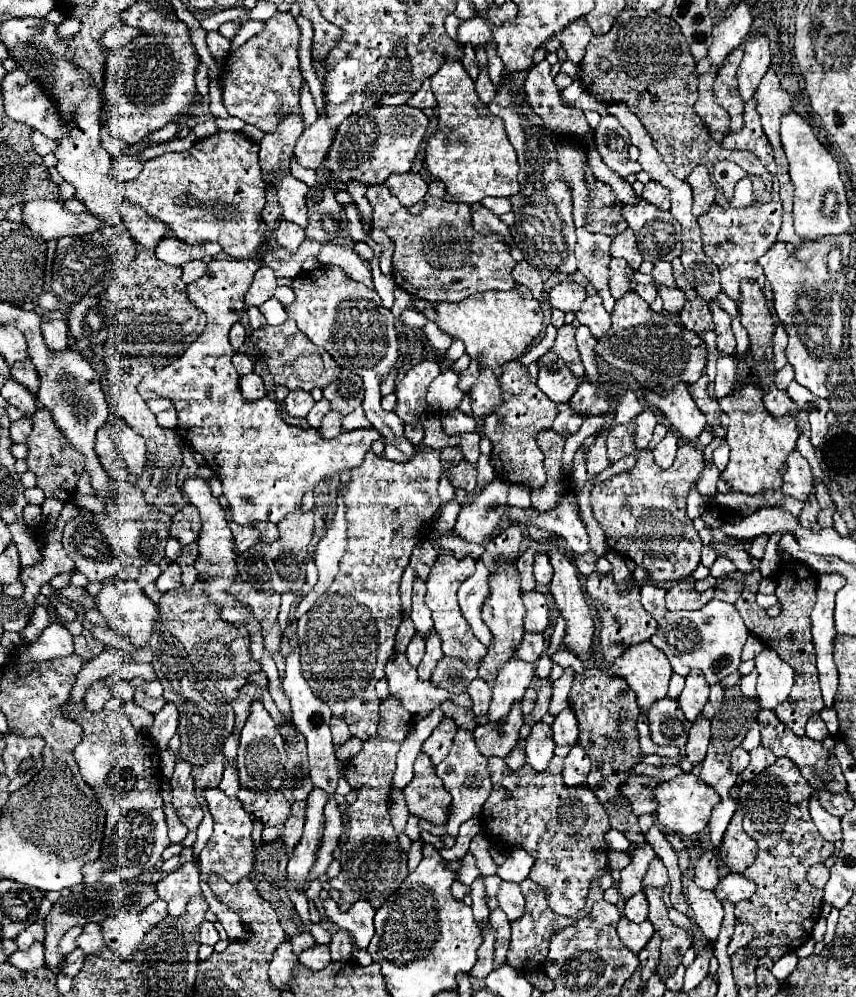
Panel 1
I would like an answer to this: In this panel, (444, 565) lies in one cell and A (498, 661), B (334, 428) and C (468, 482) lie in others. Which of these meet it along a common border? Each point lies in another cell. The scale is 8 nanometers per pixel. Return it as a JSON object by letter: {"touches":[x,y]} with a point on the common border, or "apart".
{"A":{"touches":[484,656]},"B":"apart","C":"apart"}

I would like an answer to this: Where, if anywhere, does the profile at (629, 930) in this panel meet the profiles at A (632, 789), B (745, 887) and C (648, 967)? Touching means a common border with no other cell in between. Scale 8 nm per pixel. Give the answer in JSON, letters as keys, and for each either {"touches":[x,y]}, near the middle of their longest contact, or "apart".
{"A":"apart","B":"apart","C":{"touches":[647,942]}}

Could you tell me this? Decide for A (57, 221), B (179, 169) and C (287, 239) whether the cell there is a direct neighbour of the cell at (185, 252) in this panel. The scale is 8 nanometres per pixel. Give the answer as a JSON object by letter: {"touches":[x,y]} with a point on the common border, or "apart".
{"A":"apart","B":{"touches":[194,244]},"C":"apart"}

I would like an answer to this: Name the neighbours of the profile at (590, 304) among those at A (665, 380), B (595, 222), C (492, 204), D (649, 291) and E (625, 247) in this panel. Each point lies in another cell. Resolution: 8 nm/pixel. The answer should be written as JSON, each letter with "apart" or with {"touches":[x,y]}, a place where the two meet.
{"A":{"touches":[609,328]},"B":"apart","C":"apart","D":"apart","E":"apart"}

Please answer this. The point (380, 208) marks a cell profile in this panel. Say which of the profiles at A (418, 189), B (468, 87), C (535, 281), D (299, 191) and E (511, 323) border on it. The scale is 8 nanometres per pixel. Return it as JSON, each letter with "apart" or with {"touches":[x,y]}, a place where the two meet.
{"A":{"touches":[395,196]},"B":{"touches":[452,201]},"C":{"touches":[512,274]},"D":"apart","E":{"touches":[479,293]}}

